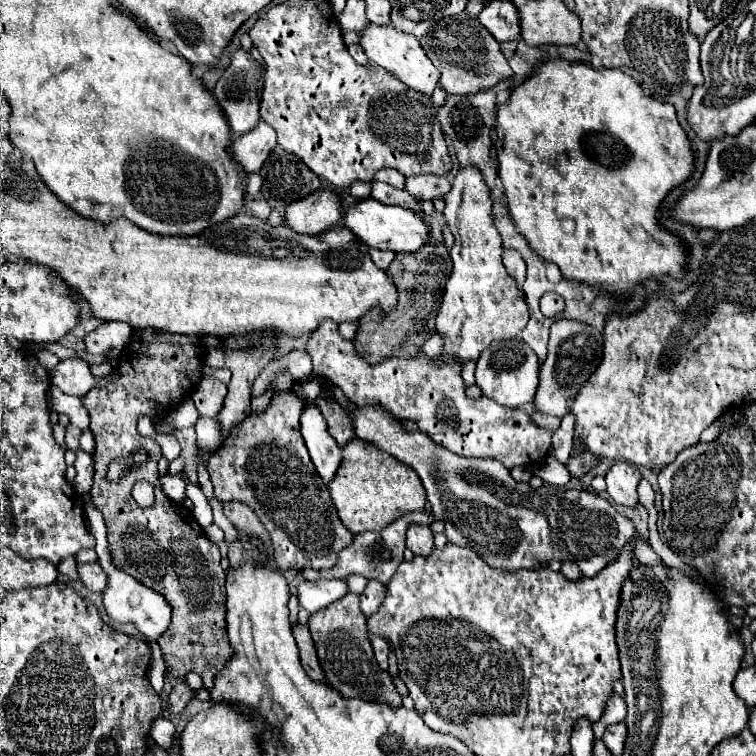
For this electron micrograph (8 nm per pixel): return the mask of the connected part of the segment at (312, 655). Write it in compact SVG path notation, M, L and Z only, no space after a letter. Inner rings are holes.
M295 626L293 630L293 636L297 640L297 648L299 648L299 658L301 658L301 666L303 670L307 672L307 676L311 680L317 680L321 684L327 684L325 682L325 674L319 666L319 660L317 660L317 652L315 652L315 646L313 646L313 640L311 640L311 634L309 634L309 628L307 626Z

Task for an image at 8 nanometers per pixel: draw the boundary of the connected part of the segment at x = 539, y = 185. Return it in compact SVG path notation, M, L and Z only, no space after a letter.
M549 60L541 62L537 70L517 88L511 92L509 104L501 104L497 110L497 126L495 126L497 138L501 142L501 150L497 154L499 160L499 178L505 188L505 196L509 200L509 212L513 222L517 224L519 232L527 238L531 248L547 262L555 262L563 276L567 280L583 282L591 288L601 288L603 292L627 300L635 286L645 284L647 280L659 280L661 276L671 276L675 280L681 280L687 274L689 264L689 250L685 246L685 240L669 230L665 230L659 222L659 208L667 194L683 184L695 170L693 166L693 148L691 142L681 128L673 104L659 102L651 96L645 96L641 86L627 74L623 74L619 68L593 68L581 62L567 62L567 60Z

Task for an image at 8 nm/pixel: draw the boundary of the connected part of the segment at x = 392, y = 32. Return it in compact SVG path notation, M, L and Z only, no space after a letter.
M371 24L363 34L361 34L361 46L367 54L367 58L375 64L379 64L381 68L385 68L387 72L391 72L395 78L399 78L403 84L407 84L409 88L431 96L437 82L439 82L439 70L429 62L425 50L421 48L419 40L411 34L403 34L399 30L395 30L393 26L375 26Z

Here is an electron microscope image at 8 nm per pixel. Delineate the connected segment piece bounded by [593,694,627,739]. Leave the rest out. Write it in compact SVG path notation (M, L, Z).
M619 694L611 696L611 700L609 700L609 704L607 704L607 710L603 710L603 718L601 718L601 722L593 724L595 738L602 739L605 728L611 726L611 724L623 722L623 720L625 720L625 714L627 714L627 704L625 704L623 696L619 696Z

